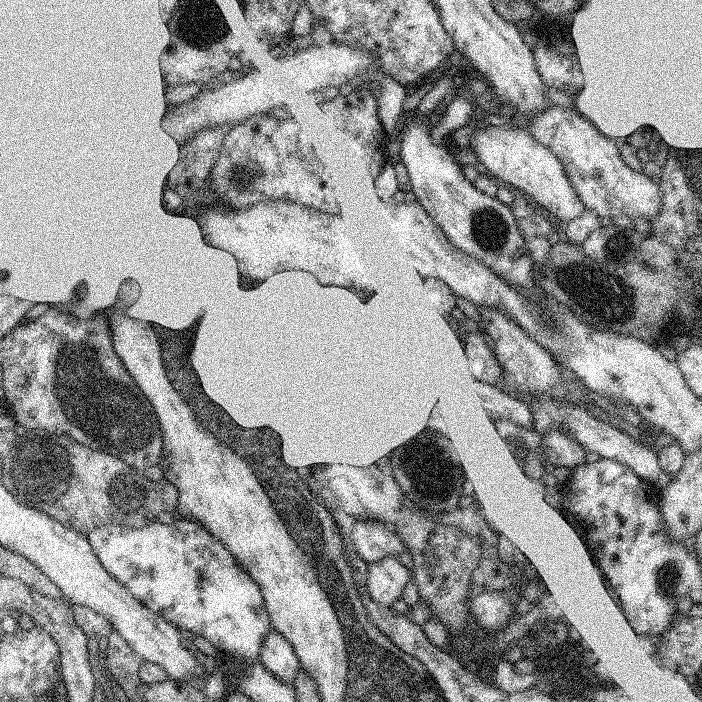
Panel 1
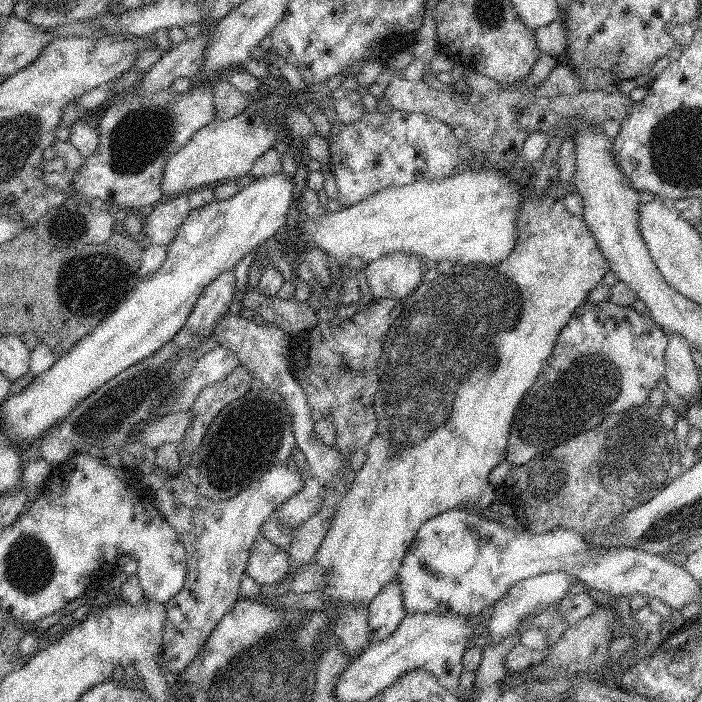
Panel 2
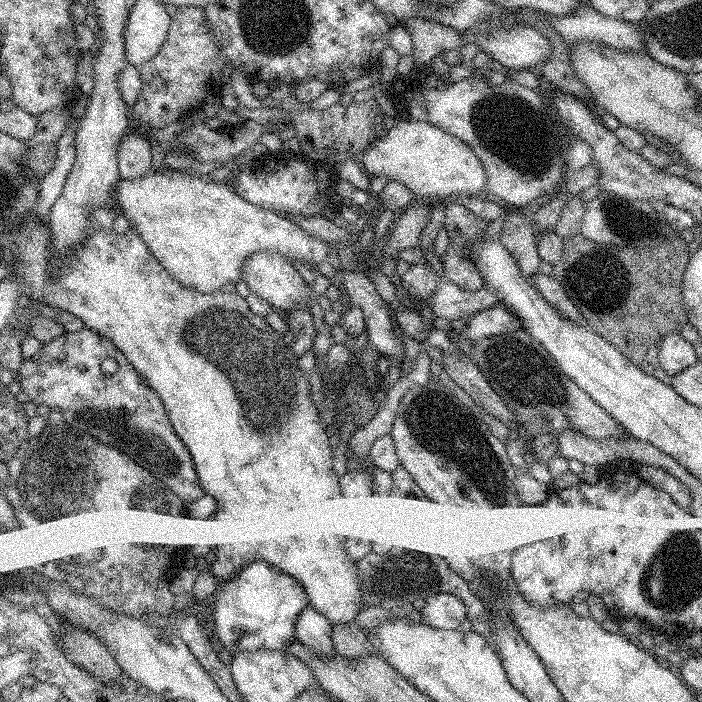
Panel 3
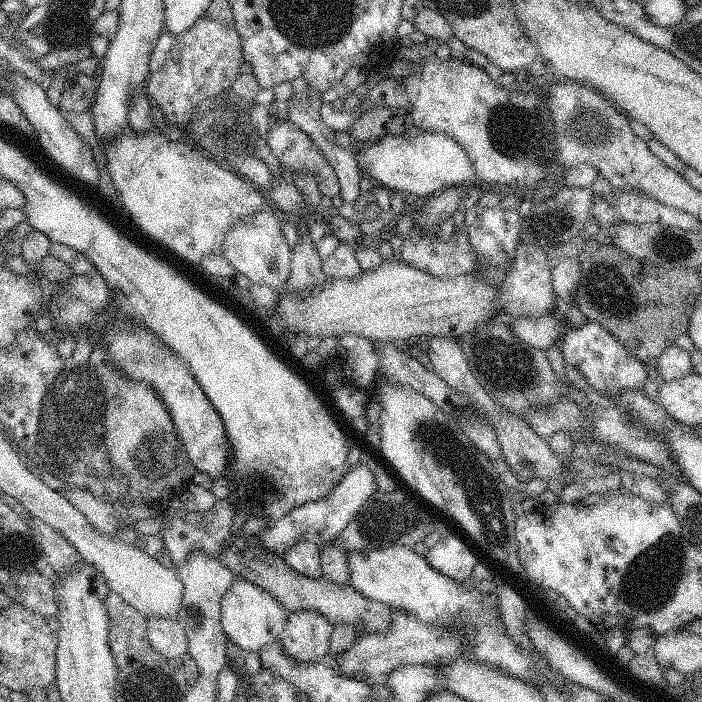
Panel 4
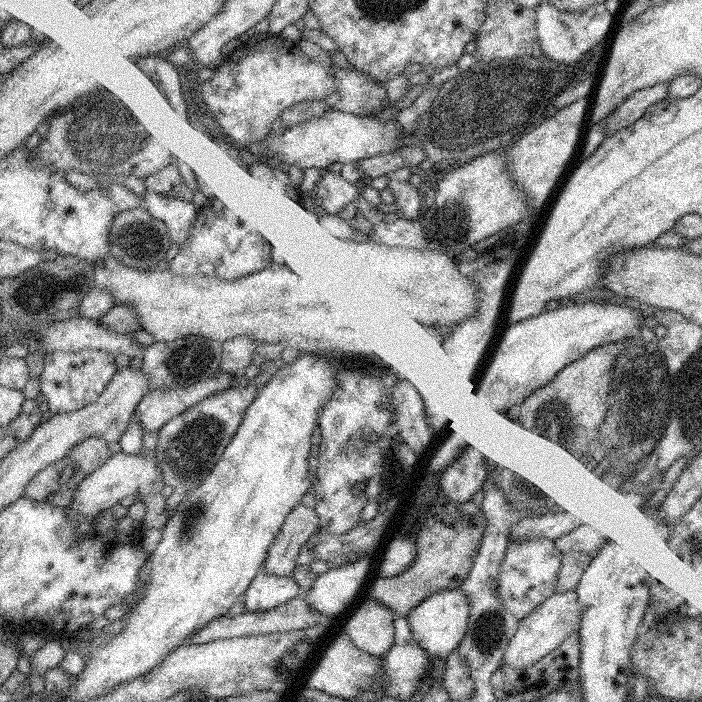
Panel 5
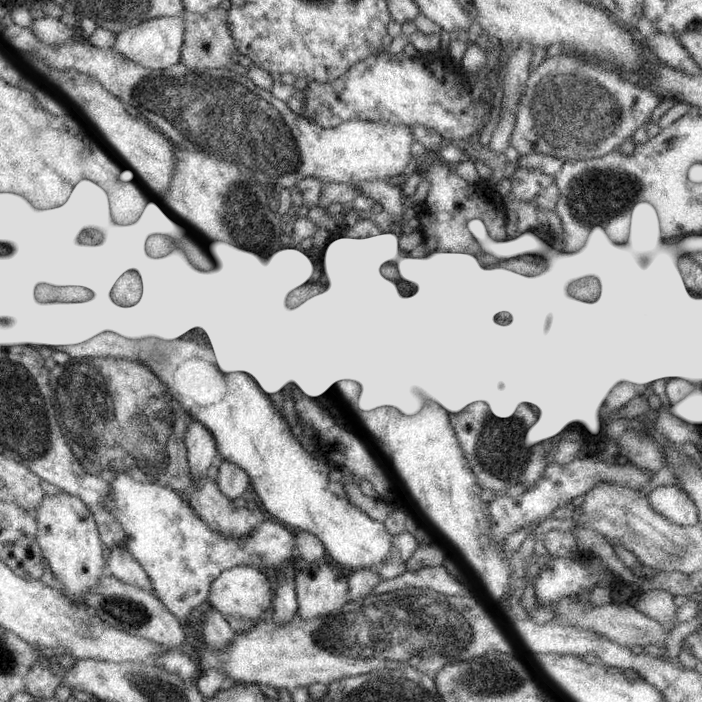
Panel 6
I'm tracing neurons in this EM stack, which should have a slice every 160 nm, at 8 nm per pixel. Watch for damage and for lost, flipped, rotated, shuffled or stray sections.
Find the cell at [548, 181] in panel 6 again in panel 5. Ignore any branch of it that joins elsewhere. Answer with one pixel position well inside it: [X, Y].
[179, 216]

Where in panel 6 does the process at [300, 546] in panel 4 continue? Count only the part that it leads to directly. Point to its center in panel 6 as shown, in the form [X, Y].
[184, 557]

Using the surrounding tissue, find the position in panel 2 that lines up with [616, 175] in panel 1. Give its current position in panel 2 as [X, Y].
[93, 166]

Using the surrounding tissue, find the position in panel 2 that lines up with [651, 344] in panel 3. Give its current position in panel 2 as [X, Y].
[38, 342]

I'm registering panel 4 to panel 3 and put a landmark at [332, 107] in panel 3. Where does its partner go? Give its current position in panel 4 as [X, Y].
[353, 100]

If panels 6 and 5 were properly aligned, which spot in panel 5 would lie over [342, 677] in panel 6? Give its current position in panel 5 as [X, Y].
[344, 686]

